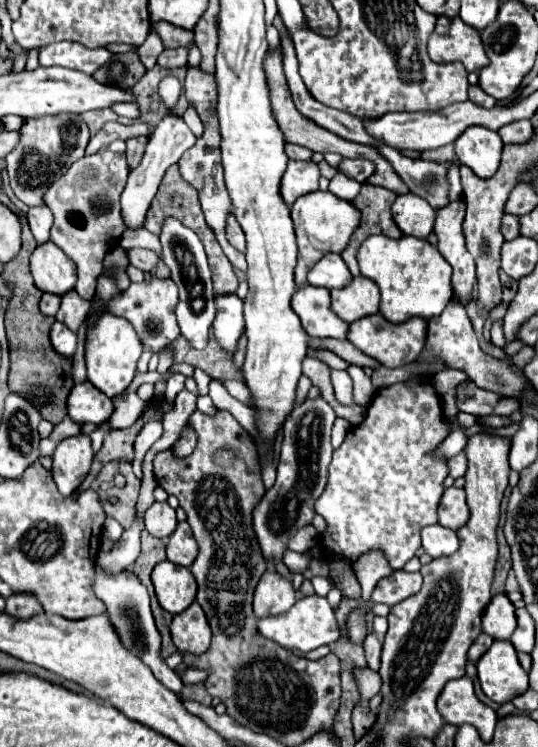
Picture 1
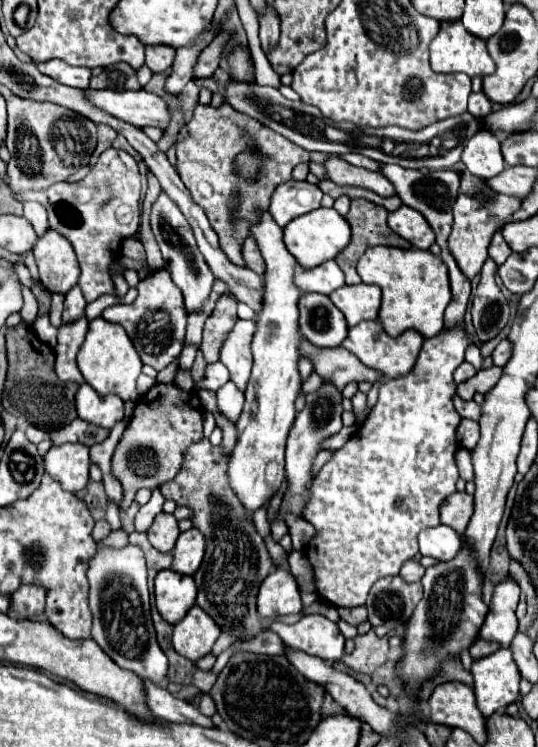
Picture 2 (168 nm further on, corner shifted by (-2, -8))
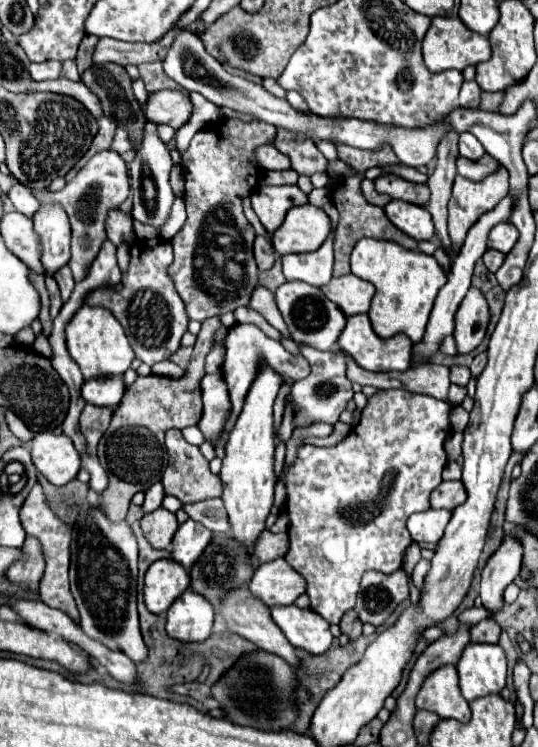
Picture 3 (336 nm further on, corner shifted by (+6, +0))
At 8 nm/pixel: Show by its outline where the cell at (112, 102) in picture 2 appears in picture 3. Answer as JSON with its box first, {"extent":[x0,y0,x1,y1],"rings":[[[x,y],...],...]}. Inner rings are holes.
{"extent":[141,90,193,130],"rings":[[[177,90],[153,92],[153,94],[149,94],[147,102],[141,104],[141,108],[143,108],[149,122],[167,124],[167,126],[171,126],[175,130],[179,126],[183,126],[189,120],[191,112],[193,112],[191,100],[185,98]]]}

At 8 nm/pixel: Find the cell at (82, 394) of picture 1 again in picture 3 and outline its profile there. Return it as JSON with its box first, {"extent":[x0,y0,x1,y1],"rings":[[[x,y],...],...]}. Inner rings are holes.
{"extent":[81,376,125,408],"rings":[[[123,376],[115,378],[91,378],[81,386],[81,398],[93,406],[115,408],[125,394]]]}

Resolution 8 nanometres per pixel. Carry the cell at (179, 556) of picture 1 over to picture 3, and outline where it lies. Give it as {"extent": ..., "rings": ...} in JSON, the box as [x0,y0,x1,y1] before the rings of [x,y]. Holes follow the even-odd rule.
{"extent":[171,518,213,570],"rings":[[[189,518],[187,522],[179,524],[171,540],[171,558],[189,570],[193,562],[201,556],[205,546],[211,542],[211,538],[213,538],[211,530],[207,530],[201,522]]]}

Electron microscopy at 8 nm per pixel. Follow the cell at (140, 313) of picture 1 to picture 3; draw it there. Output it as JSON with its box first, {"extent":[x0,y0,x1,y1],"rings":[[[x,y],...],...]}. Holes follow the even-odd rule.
{"extent":[85,238,187,366],"rings":[[[165,238],[137,240],[131,246],[131,264],[129,272],[123,276],[123,290],[115,292],[113,288],[97,288],[85,298],[89,306],[101,306],[113,312],[113,316],[125,328],[127,340],[139,360],[153,366],[155,362],[167,360],[177,352],[181,336],[187,332],[187,314],[181,296],[175,292],[175,284],[167,274],[169,264],[173,262],[171,242]]]}

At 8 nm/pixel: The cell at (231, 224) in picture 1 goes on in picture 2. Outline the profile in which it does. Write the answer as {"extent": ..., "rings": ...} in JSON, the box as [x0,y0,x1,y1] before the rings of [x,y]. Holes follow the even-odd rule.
{"extent":[243,238,265,274],"rings":[[[255,238],[245,240],[243,256],[245,256],[245,260],[247,260],[247,266],[249,266],[253,272],[265,274],[265,262],[263,262],[263,256],[261,256],[261,252],[259,252],[259,246],[257,246]]]}

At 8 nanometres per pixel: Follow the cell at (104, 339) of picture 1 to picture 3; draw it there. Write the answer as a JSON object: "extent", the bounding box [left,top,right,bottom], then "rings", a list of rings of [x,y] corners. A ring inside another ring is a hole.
{"extent":[65,304,135,380],"rings":[[[85,304],[71,318],[71,322],[65,328],[65,334],[67,334],[67,350],[69,350],[71,358],[79,364],[85,380],[121,376],[125,370],[129,370],[129,366],[135,358],[121,324],[105,308],[93,308],[93,306]]]}

